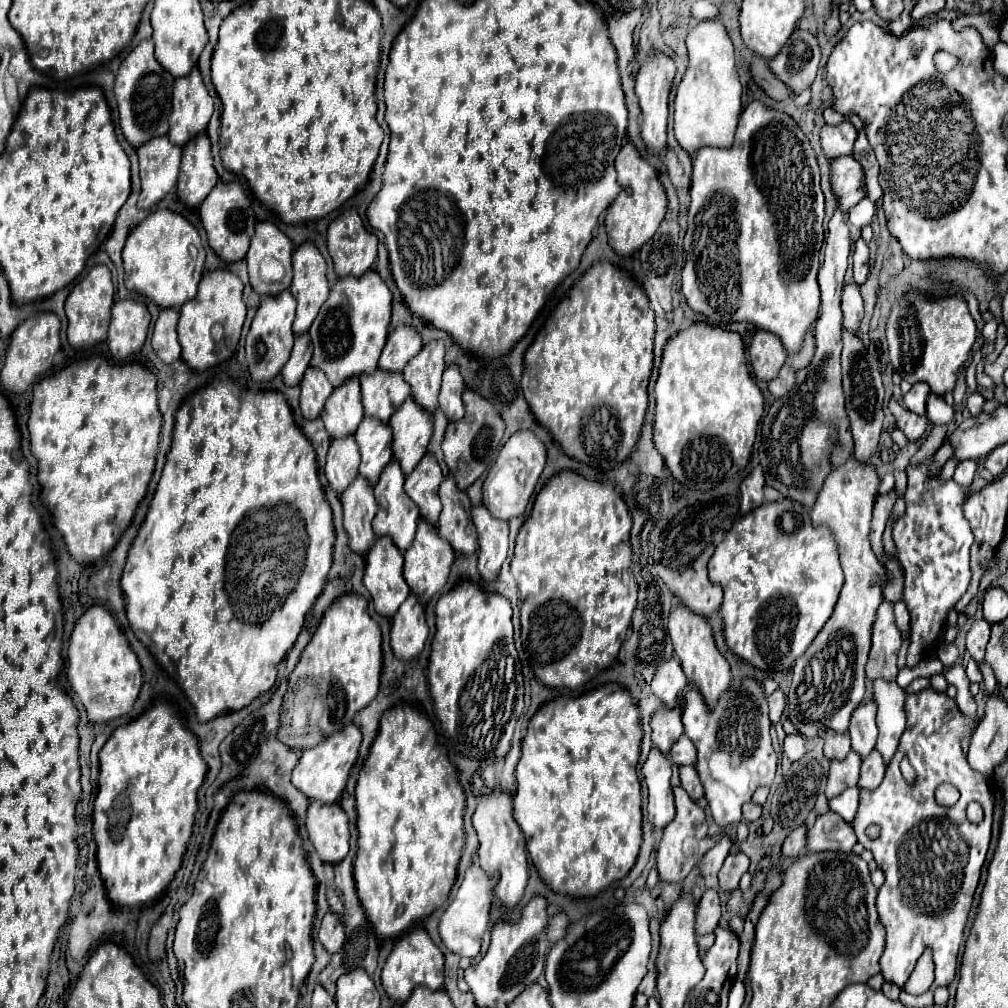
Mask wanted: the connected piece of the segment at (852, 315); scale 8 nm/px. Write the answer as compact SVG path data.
M850 284L844 288L842 312L844 312L844 328L856 334L864 318L864 306L862 306L862 298L858 292L858 284Z

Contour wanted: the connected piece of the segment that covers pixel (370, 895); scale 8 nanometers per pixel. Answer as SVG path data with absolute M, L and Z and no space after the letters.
M408 704L390 708L382 716L378 736L356 784L358 852L354 860L354 880L362 908L378 936L400 938L402 932L420 924L446 902L464 848L464 806L466 796L458 782L456 768L450 764L446 748L438 746L432 722Z

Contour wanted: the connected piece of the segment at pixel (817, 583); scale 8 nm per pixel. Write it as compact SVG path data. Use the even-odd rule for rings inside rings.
M788 498L766 502L758 506L758 510L752 510L734 522L710 558L708 578L710 582L720 584L724 592L720 614L728 648L742 660L766 672L790 670L794 666L796 658L806 652L810 642L832 616L834 604L844 584L844 574L838 562L838 550L832 532L824 526L814 528L808 510Z

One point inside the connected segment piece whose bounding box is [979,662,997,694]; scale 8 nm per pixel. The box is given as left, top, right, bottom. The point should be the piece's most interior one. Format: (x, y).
(989, 679)

